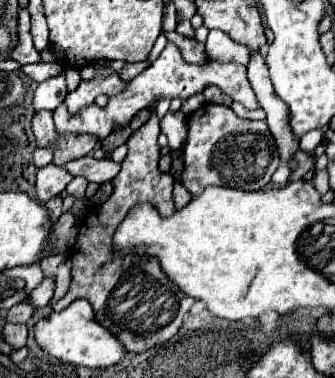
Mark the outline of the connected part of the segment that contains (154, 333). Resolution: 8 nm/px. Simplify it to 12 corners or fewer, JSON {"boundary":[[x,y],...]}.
{"boundary":[[151,118],[127,142],[113,194],[79,222],[75,298],[131,354],[167,342],[195,302],[157,260],[111,250],[135,204],[175,212]]}

